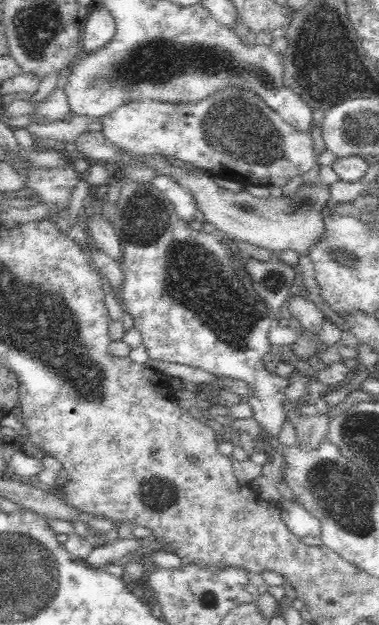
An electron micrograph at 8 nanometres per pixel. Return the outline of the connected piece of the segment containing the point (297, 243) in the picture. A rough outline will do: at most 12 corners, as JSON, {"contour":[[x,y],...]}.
{"contour":[[161,158],[181,176],[202,220],[268,250],[310,256],[328,234],[332,186],[320,179],[289,195],[227,191],[208,173]]}

